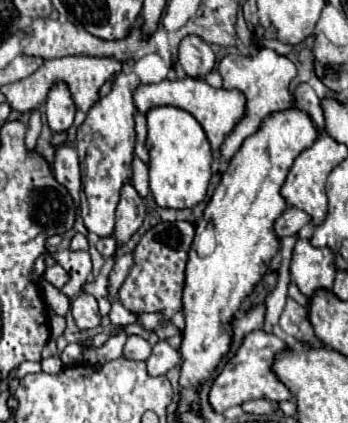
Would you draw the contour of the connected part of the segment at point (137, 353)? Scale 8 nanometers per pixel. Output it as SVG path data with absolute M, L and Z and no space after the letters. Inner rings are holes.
M129 335L127 343L125 343L125 349L123 349L123 355L125 355L127 359L145 361L145 359L151 355L151 345L149 345L149 341L143 339L143 337Z

